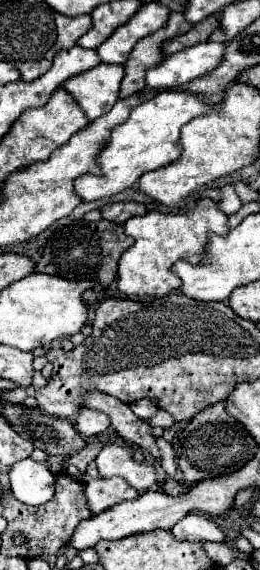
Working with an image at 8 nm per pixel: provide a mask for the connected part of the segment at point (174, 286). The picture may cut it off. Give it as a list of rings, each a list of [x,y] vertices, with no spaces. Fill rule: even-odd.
[[[204,198],[190,212],[182,214],[164,214],[152,210],[144,216],[134,216],[124,224],[128,236],[136,242],[130,246],[118,262],[118,290],[126,296],[166,296],[180,288],[178,276],[174,276],[172,266],[178,260],[202,260],[208,244],[208,236],[220,234],[226,236],[230,232],[228,216],[220,210],[216,202]]]

